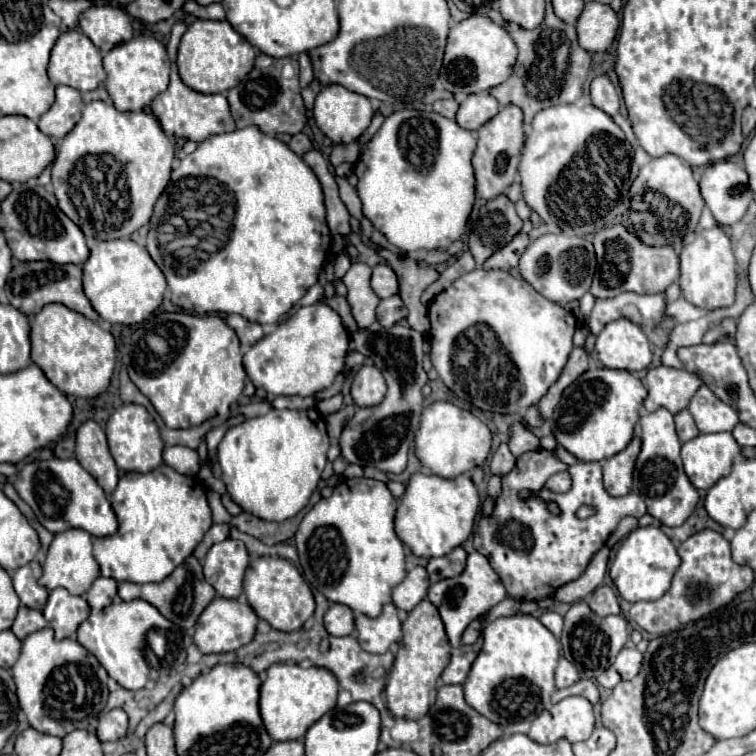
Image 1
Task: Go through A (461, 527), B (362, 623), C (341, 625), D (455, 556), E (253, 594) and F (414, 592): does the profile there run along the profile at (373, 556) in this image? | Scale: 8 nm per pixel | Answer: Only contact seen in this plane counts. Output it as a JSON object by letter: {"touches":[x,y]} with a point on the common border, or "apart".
{"A":{"touches":[395,530]},"B":{"touches":[371,616]},"C":{"touches":[343,604]},"D":"apart","E":{"touches":[304,579]},"F":{"touches":[398,584]}}

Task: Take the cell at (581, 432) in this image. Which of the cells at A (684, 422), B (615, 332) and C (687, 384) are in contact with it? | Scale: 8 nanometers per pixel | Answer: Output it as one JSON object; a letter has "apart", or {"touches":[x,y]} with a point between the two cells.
{"A":"apart","B":{"touches":[619,368]},"C":{"touches":[646,390]}}

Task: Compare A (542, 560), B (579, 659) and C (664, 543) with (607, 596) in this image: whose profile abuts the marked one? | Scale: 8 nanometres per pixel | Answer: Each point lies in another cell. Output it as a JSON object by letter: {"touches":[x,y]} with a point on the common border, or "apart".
{"A":"apart","B":{"touches":[597,614]},"C":{"touches":[617,593]}}

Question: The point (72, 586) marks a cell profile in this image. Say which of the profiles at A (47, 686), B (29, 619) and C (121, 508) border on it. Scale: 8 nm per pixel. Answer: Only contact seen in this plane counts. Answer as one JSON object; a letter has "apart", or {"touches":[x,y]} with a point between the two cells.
{"A":"apart","B":"apart","C":{"touches":[94,557]}}

